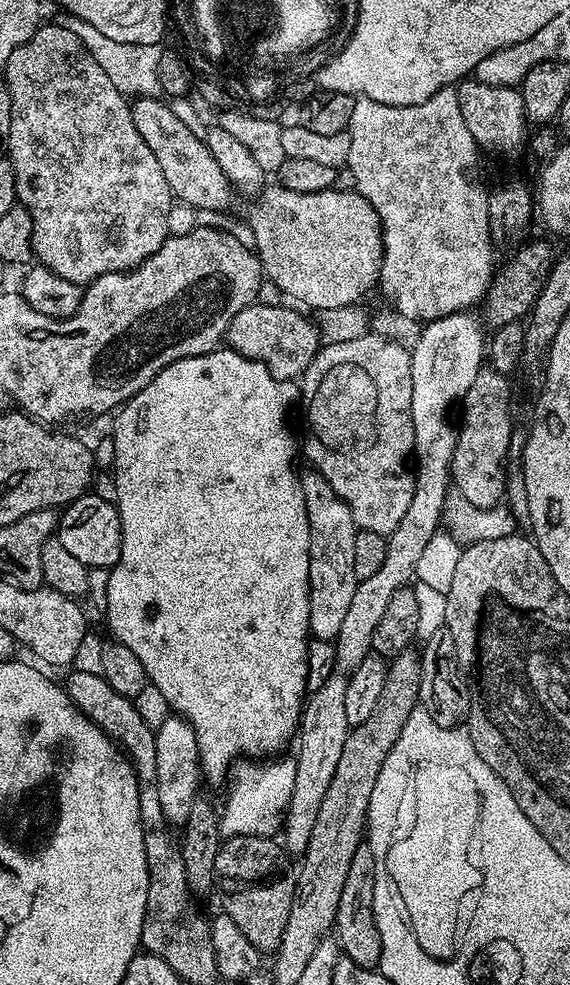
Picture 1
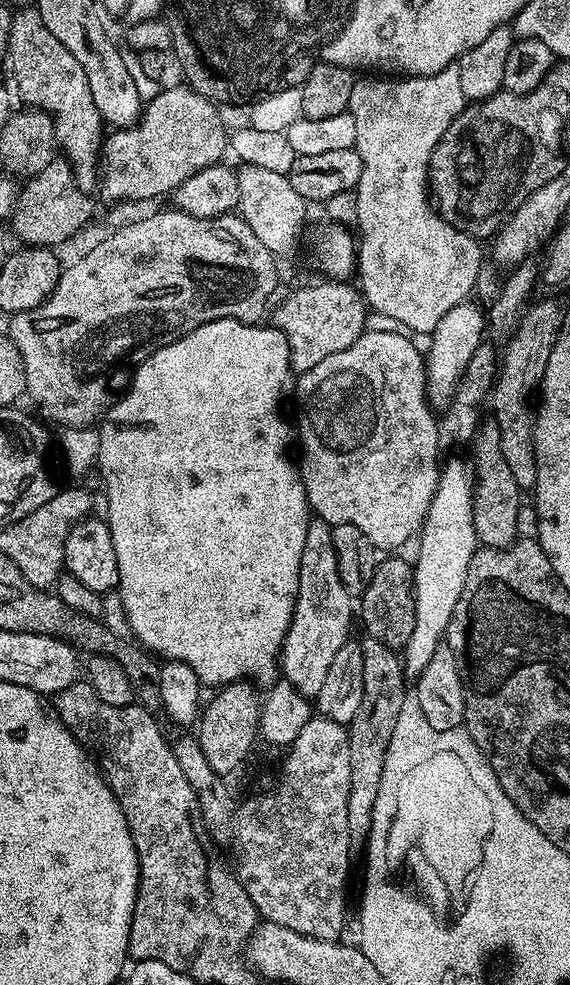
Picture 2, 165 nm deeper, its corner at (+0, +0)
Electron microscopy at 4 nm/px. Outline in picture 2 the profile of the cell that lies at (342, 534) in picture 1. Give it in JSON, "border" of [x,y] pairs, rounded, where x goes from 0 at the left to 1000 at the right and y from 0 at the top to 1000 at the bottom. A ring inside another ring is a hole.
{"border":[[[560,526],[542,527],[537,554],[523,575],[523,603],[512,630],[488,671],[496,689],[533,708],[551,709],[572,689],[593,660],[612,653],[611,641],[621,634],[621,607],[600,595],[593,562],[586,562],[584,533]]]}

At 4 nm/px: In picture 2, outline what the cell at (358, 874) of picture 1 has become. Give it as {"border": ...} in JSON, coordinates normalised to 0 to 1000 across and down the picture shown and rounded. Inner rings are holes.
{"border":[[[640,645],[637,649],[630,651],[635,660],[635,714],[607,737],[614,753],[611,842],[618,856],[625,859],[644,858],[646,848],[654,841],[653,819],[663,810],[670,778],[677,774],[677,761],[691,745],[691,733],[698,733],[698,725],[712,706],[709,675],[696,659],[670,656],[670,652],[647,645]]]}

